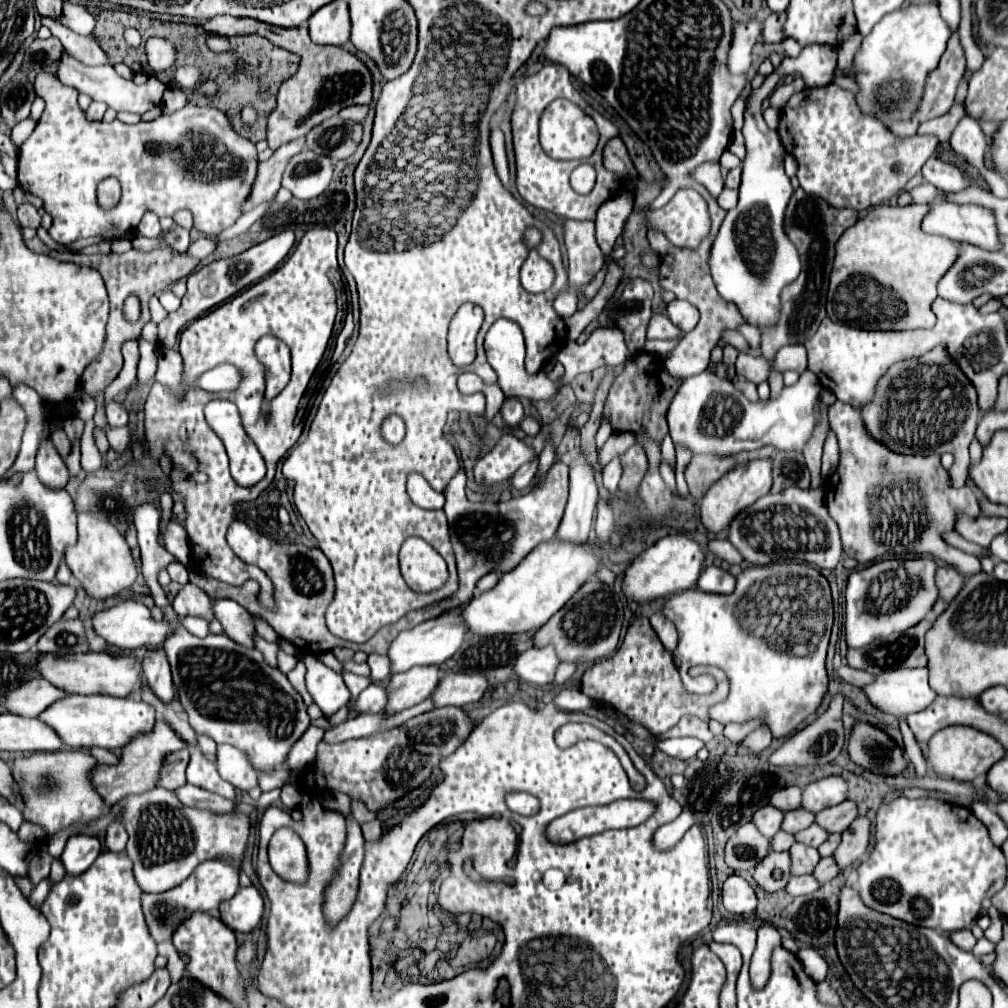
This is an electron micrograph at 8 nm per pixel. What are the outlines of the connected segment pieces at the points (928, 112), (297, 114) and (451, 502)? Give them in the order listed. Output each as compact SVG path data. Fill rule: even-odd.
M954 31L954 35L950 37L948 47L946 47L946 51L944 51L944 55L942 55L942 59L940 59L940 65L938 65L934 71L930 71L930 75L928 75L928 79L926 79L926 87L924 87L924 95L922 95L922 99L920 99L918 111L914 111L914 115L912 115L908 121L894 121L894 123L888 127L890 133L894 133L894 135L900 137L900 139L912 137L912 135L916 135L916 129L918 129L918 125L920 125L922 121L944 115L944 113L954 105L954 93L956 93L958 81L962 79L964 71L966 71L966 57L964 57L964 51L962 51L960 35L958 35L958 31Z
M218 15L208 21L202 21L200 27L206 33L234 37L234 35L262 35L270 39L274 45L294 51L300 55L300 67L296 77L290 77L282 83L278 91L278 105L268 117L268 145L270 149L278 149L280 145L300 139L312 127L326 121L328 117L340 113L344 107L350 105L368 105L372 101L372 73L370 69L350 51L342 47L328 47L316 45L310 41L308 25L300 25L294 29L276 27L270 23L262 23L256 19L238 19L232 15Z
M554 463L548 475L550 477L544 477L542 483L528 493L498 503L472 503L466 499L464 491L452 485L446 487L444 511L450 523L450 539L454 541L458 577L464 581L464 605L474 597L474 587L480 577L496 569L500 573L512 571L538 543L554 539L568 499L568 465Z

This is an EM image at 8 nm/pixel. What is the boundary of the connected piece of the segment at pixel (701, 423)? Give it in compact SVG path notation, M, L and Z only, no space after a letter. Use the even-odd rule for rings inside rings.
M702 371L694 377L684 379L684 383L678 387L678 391L668 407L666 419L668 419L668 427L670 427L670 435L672 435L674 443L686 445L692 453L732 455L738 451L756 451L766 445L772 445L776 451L802 451L814 431L814 405L820 395L820 389L822 389L822 385L812 375L812 371L804 371L800 375L798 383L792 387L784 387L776 399L750 401L742 395L742 391L738 391L732 385L732 381L720 379L718 375L714 375L710 371Z

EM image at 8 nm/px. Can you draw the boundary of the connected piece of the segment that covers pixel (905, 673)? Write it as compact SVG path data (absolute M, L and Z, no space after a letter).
M928 667L886 671L864 691L874 705L896 717L918 713L936 699L936 691L928 683Z

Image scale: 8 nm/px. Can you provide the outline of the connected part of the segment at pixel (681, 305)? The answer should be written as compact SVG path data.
M674 299L674 303L668 303L668 317L670 317L670 321L674 325L680 327L685 333L688 333L697 325L700 314L692 303Z

